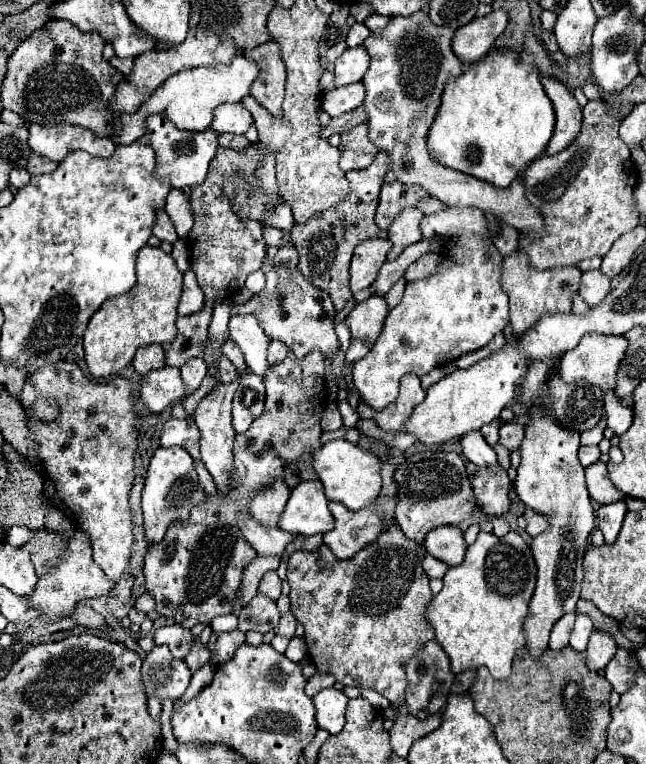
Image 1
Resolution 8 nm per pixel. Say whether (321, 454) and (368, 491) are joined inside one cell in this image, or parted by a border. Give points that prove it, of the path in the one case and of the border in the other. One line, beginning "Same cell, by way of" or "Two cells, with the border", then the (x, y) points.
Same cell, by way of (346, 475)

